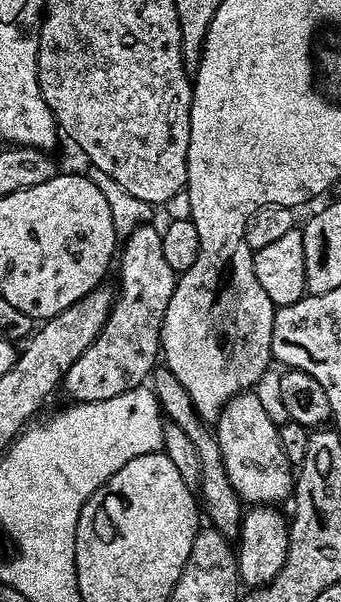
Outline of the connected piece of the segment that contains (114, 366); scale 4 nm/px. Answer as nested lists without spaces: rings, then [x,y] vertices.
[[[150,222],[142,224],[122,240],[121,254],[117,259],[119,291],[117,287],[117,294],[111,304],[111,312],[101,333],[93,341],[93,345],[89,345],[89,349],[85,349],[85,353],[81,353],[77,361],[73,361],[73,365],[63,376],[61,387],[64,392],[67,390],[67,395],[71,398],[68,400],[75,403],[96,403],[105,401],[109,397],[117,397],[129,389],[144,386],[157,366],[157,360],[161,355],[159,330],[163,324],[165,309],[169,309],[169,297],[173,297],[177,273],[169,269],[165,261],[165,253],[161,250],[162,230],[158,226],[156,228],[153,226]]]

